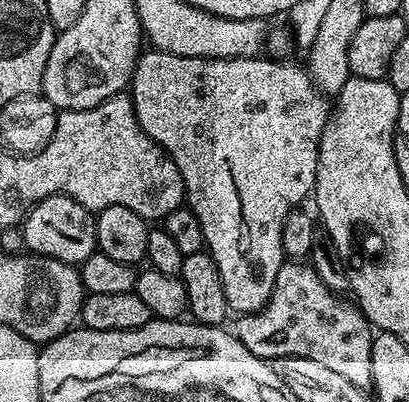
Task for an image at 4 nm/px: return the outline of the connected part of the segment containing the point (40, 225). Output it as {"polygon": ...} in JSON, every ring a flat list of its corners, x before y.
{"polygon":[[70,196,43,198,25,215,19,233,34,256,46,256,64,264,80,266,87,257,97,251,97,222,94,213]]}

